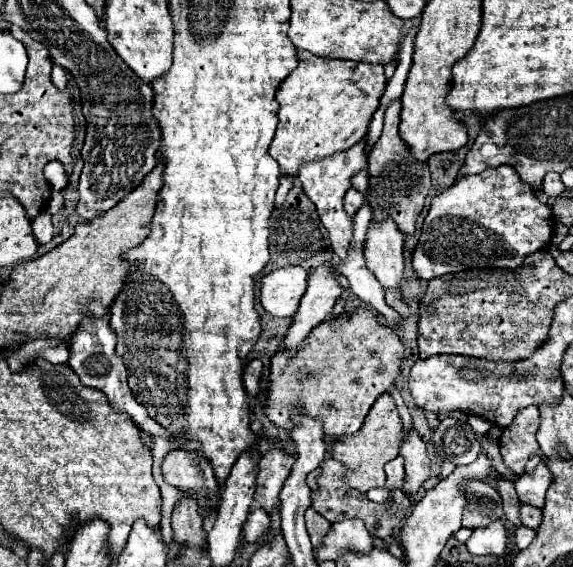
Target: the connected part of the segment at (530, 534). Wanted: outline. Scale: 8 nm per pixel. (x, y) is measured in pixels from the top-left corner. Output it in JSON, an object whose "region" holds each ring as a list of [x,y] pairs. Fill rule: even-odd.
{"region":[[[525,525],[515,527],[515,545],[517,545],[519,549],[529,547],[531,541],[533,541],[533,537],[535,537],[535,531],[533,531],[533,529],[529,529],[529,527],[525,527]]]}

